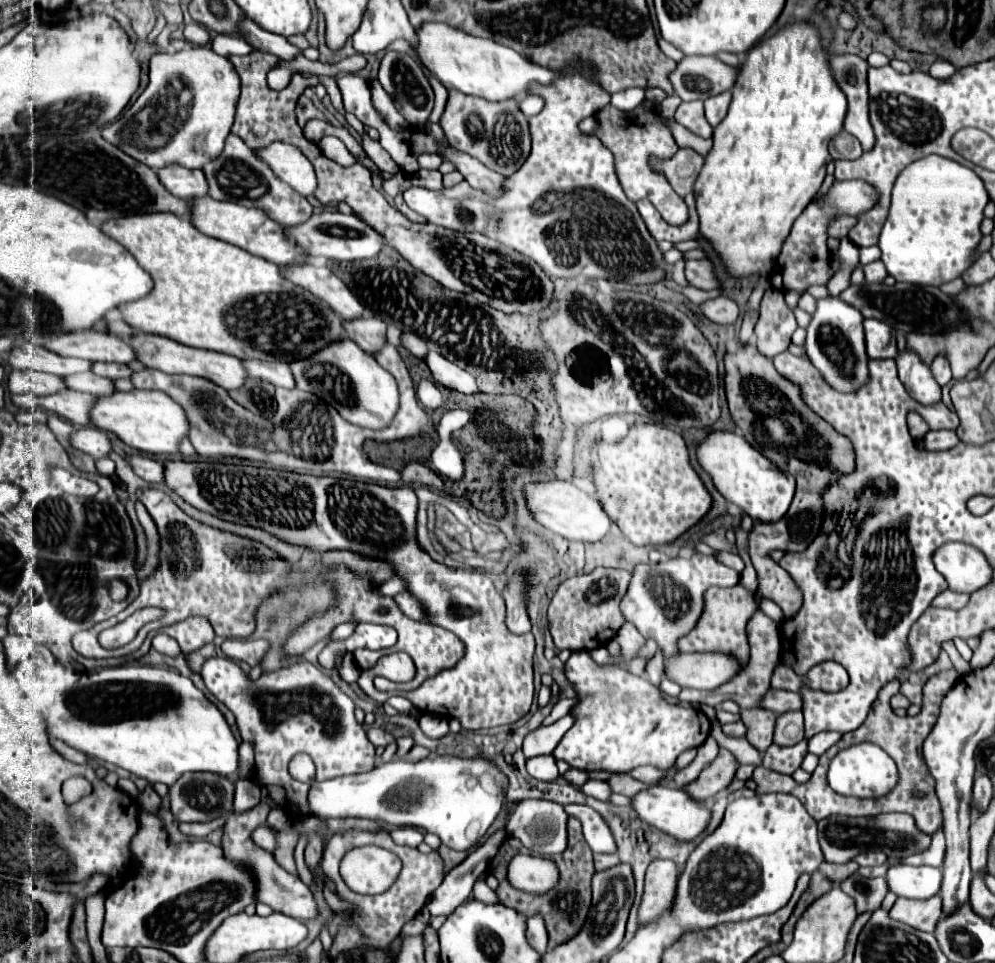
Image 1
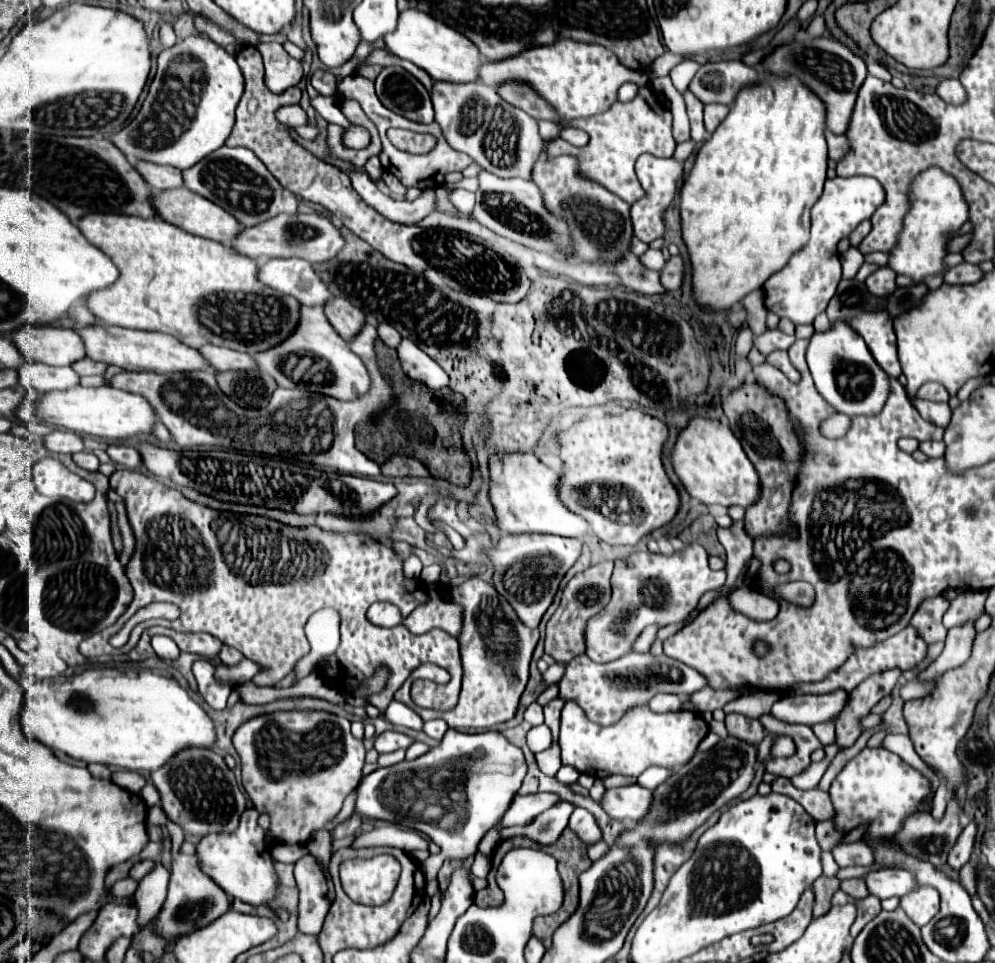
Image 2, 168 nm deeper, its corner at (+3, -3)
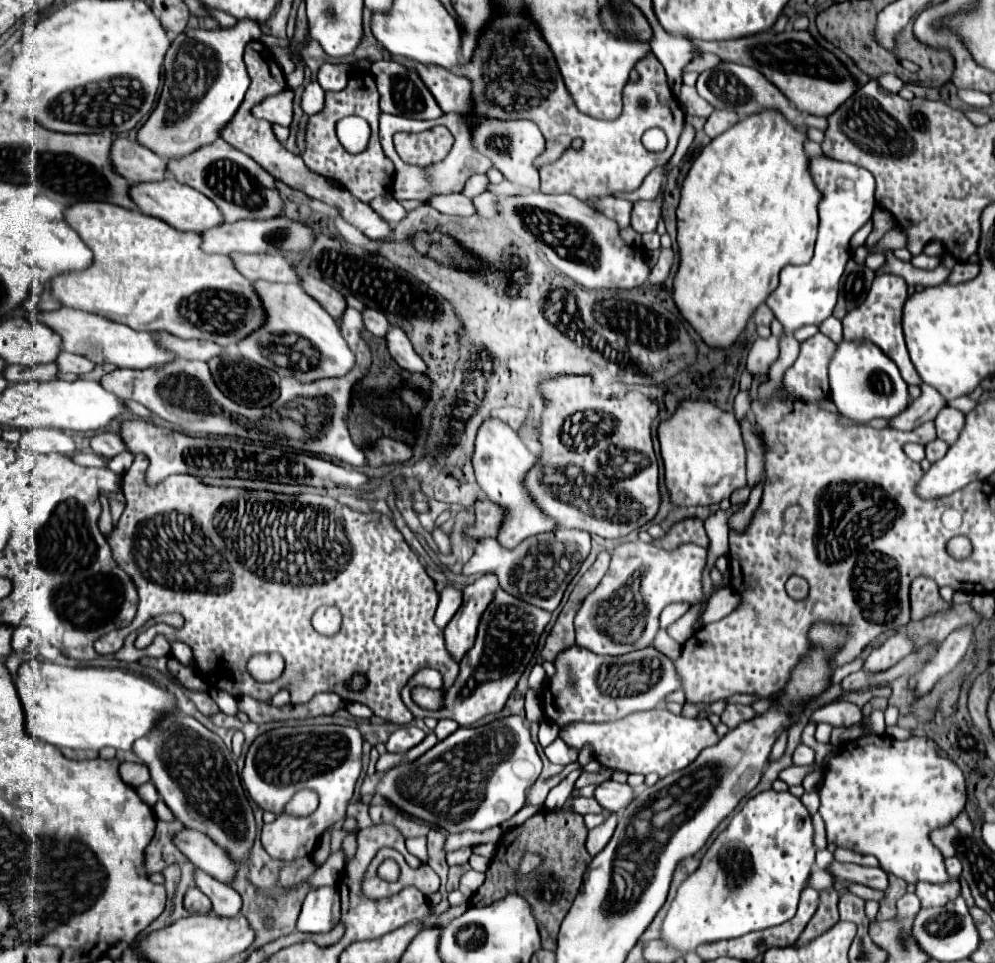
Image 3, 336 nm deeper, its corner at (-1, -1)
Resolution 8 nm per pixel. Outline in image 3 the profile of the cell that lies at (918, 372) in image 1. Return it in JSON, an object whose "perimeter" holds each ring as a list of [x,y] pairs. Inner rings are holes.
{"perimeter":[[[944,407],[944,409],[936,415],[934,423],[936,423],[938,437],[950,445],[950,443],[954,443],[954,439],[958,437],[958,431],[962,429],[964,413],[958,411],[958,409],[954,409],[954,407]]]}

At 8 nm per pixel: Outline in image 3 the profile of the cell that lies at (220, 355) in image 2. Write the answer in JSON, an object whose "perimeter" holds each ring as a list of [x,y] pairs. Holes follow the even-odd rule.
{"perimeter":[[[154,333],[158,335],[162,347],[170,347],[170,351],[174,351],[180,359],[198,359],[198,361],[210,361],[212,357],[218,357],[224,347],[216,345],[216,343],[210,343],[210,341],[204,341],[204,339],[178,339],[174,335],[168,335],[168,333]]]}

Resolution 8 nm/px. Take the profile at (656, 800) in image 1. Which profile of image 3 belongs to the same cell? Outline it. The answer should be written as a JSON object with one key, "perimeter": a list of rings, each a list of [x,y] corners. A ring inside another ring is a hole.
{"perimeter":[[[608,779],[596,787],[594,797],[606,811],[618,813],[618,811],[624,811],[634,801],[636,791],[628,783],[616,783]]]}

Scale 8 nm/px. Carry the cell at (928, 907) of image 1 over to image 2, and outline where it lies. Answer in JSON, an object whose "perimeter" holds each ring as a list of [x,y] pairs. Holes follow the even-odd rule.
{"perimeter":[[[918,887],[914,889],[914,893],[908,893],[906,897],[902,897],[900,907],[918,927],[922,927],[938,913],[940,897],[934,887]]]}

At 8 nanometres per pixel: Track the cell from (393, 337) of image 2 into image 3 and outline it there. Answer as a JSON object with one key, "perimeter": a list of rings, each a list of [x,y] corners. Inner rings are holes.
{"perimeter":[[[366,309],[364,313],[364,319],[366,319],[366,329],[370,331],[370,333],[374,333],[376,337],[386,337],[386,333],[390,331],[390,323],[388,323],[388,319],[380,313],[380,311],[374,311],[374,309]]]}

